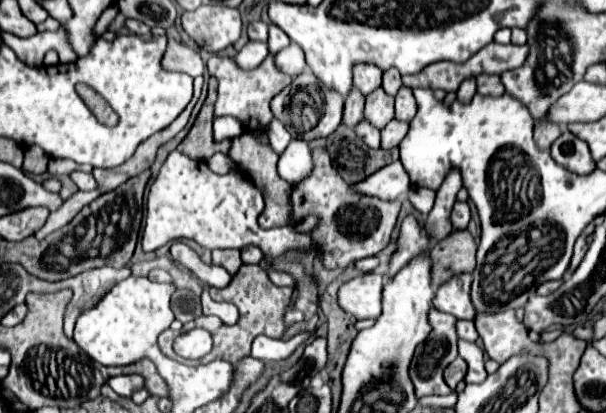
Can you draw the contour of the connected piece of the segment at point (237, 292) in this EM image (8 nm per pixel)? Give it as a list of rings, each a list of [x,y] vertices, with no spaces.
[[[242,265],[240,271],[232,277],[232,283],[224,289],[210,289],[212,299],[218,301],[232,301],[238,309],[240,309],[240,321],[232,327],[224,325],[220,319],[214,317],[200,317],[194,319],[192,323],[184,325],[186,329],[192,327],[202,327],[206,331],[212,333],[214,339],[214,349],[212,355],[216,359],[224,359],[232,365],[240,363],[244,357],[250,355],[250,345],[254,341],[254,337],[258,335],[266,335],[266,337],[282,337],[284,335],[284,309],[290,303],[292,297],[292,289],[290,287],[276,287],[272,285],[272,281],[268,279],[266,271],[260,265]]]

